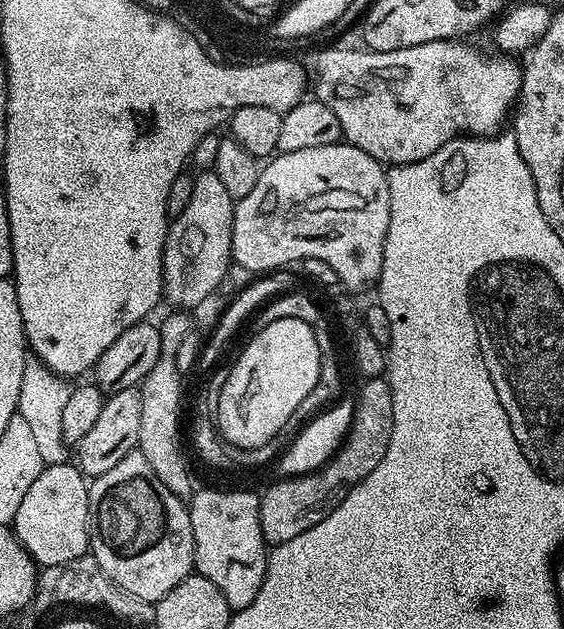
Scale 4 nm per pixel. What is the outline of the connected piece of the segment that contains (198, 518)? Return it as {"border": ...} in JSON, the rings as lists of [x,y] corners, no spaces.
{"border":[[[204,488],[193,491],[188,504],[188,513],[190,514],[190,526],[194,530],[194,558],[196,559],[194,568],[197,573],[206,578],[210,578],[210,582],[214,582],[214,586],[218,586],[218,590],[222,590],[222,598],[226,598],[229,608],[239,610],[250,606],[250,602],[254,602],[254,598],[258,598],[261,592],[260,587],[266,576],[266,566],[268,565],[269,549],[262,538],[262,526],[260,525],[260,496],[252,492],[215,492],[212,488]]]}

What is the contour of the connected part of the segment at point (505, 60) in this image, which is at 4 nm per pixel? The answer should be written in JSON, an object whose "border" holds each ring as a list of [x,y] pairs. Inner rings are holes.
{"border":[[[457,38],[385,52],[324,48],[313,58],[312,68],[310,64],[310,92],[334,110],[347,143],[360,147],[384,166],[413,164],[457,136],[490,136],[501,131],[504,115],[513,111],[520,94],[521,65],[515,64],[511,55],[491,56],[468,43],[472,42]]]}

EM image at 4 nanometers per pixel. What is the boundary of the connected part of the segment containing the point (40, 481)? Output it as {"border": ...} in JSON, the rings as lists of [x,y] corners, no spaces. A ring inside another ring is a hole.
{"border":[[[75,463],[49,464],[23,496],[10,527],[20,545],[40,568],[74,562],[74,558],[89,551],[88,485],[89,481]]]}

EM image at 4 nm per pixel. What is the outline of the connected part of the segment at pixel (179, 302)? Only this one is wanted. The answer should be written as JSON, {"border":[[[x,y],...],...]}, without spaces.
{"border":[[[214,170],[201,171],[193,179],[190,202],[186,202],[186,210],[169,223],[164,243],[163,299],[169,300],[173,309],[196,310],[207,296],[215,294],[216,287],[223,282],[228,266],[233,263],[231,230],[235,208],[230,190],[226,190],[222,178],[218,178]]]}

